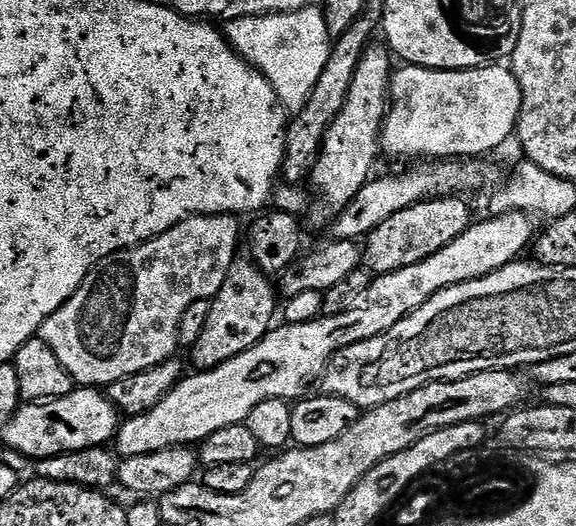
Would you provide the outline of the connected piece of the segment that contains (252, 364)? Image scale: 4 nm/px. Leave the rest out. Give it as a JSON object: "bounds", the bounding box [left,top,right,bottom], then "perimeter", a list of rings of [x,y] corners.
{"bounds":[113,212,537,458],"perimeter":[[[504,212],[490,217],[492,220],[483,220],[472,223],[470,228],[461,234],[445,250],[437,250],[429,258],[417,262],[413,266],[405,266],[396,272],[384,272],[376,275],[371,283],[365,302],[358,308],[351,308],[348,312],[339,312],[336,316],[320,316],[317,320],[310,320],[304,324],[284,323],[283,328],[272,327],[267,336],[261,338],[255,346],[236,357],[229,358],[221,366],[196,371],[196,376],[184,375],[177,386],[161,400],[153,410],[143,412],[139,416],[124,419],[115,433],[113,448],[120,457],[126,458],[137,454],[153,454],[166,448],[182,448],[184,446],[199,446],[209,439],[217,430],[225,430],[225,426],[246,424],[253,409],[266,400],[285,400],[295,402],[304,395],[303,388],[322,377],[327,371],[331,359],[342,350],[353,346],[357,342],[365,342],[401,322],[410,312],[416,312],[433,294],[443,288],[452,288],[454,284],[463,284],[467,280],[476,280],[488,276],[507,264],[514,264],[520,259],[523,251],[528,251],[537,228],[531,225],[532,217],[525,212]]]}

